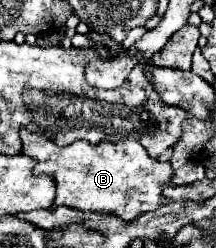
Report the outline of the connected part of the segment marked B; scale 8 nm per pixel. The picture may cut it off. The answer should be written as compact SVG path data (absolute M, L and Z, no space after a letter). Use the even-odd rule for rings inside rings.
M21 129L23 153L37 159L35 173L51 173L57 181L57 197L53 207L67 205L81 211L109 211L125 221L137 219L145 211L157 211L167 203L163 189L171 187L173 167L147 155L145 147L133 139L121 139L117 143L101 141L99 145L87 141L75 141L67 147L59 147L41 133Z

